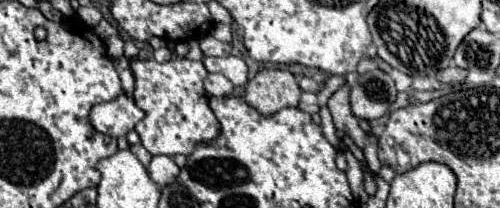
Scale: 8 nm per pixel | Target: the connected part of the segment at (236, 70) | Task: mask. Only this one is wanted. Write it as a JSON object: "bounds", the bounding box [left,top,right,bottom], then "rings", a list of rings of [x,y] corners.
{"bounds":[202,56,248,86],"rings":[[[206,56],[202,62],[204,62],[208,72],[224,74],[234,86],[244,86],[246,80],[248,80],[248,66],[242,58],[236,58],[236,56],[224,56],[224,58]]]}

